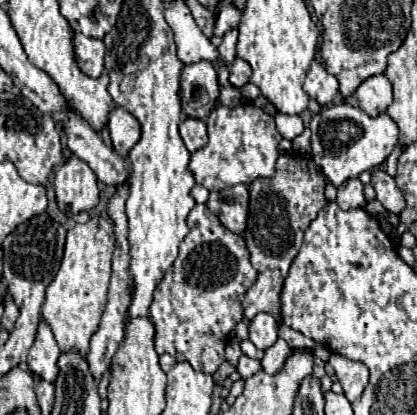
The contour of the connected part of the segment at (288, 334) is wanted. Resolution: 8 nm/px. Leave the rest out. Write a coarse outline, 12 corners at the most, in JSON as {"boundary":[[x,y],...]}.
{"boundary":[[279,325],[279,337],[290,348],[311,348],[322,345],[303,336],[300,332]]}

